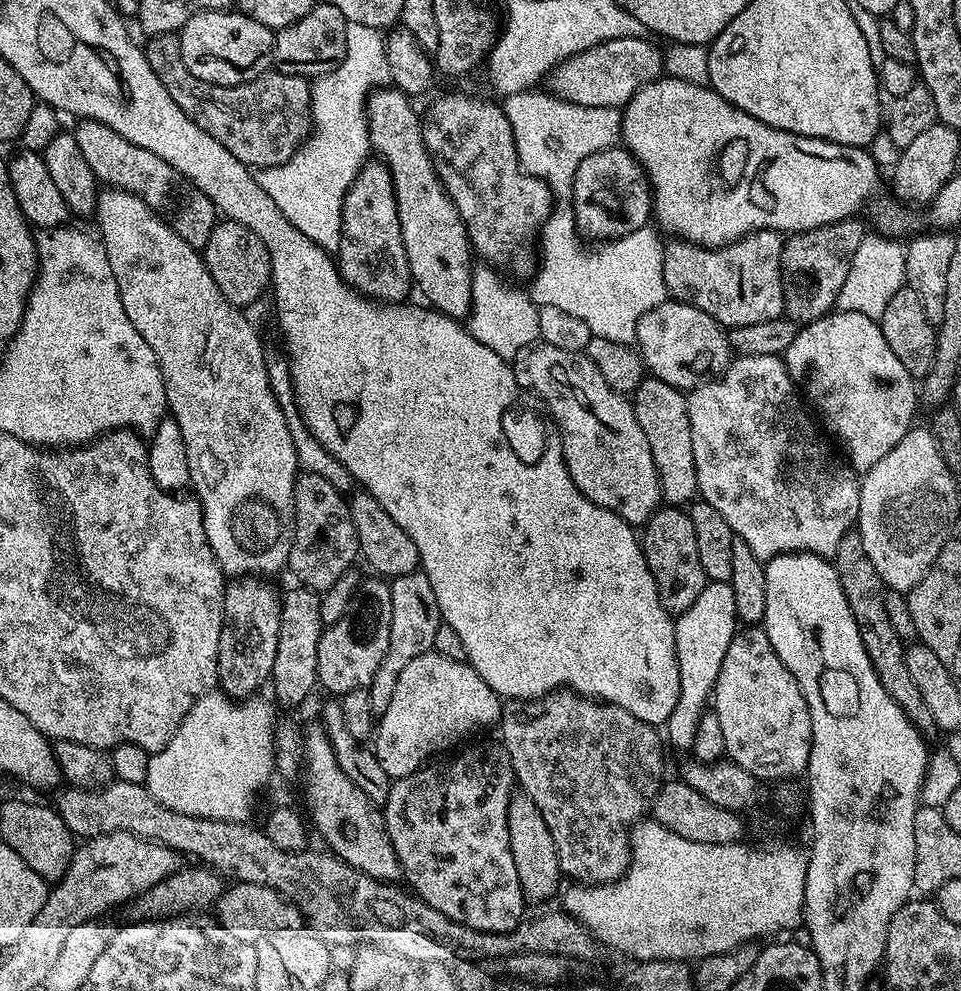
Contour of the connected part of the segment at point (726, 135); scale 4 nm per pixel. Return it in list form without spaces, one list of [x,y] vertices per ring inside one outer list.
[[[667,74],[661,75],[658,80],[644,84],[628,99],[628,103],[622,109],[620,135],[623,147],[632,153],[632,157],[642,165],[644,175],[648,177],[648,186],[652,190],[651,215],[655,222],[657,220],[660,223],[659,231],[661,233],[672,232],[668,234],[682,240],[689,240],[691,244],[701,244],[704,248],[721,248],[727,244],[733,244],[736,240],[741,240],[751,232],[761,232],[767,228],[771,232],[791,234],[814,230],[818,226],[826,226],[839,220],[856,218],[861,215],[859,212],[863,210],[864,203],[874,199],[880,192],[879,174],[881,173],[868,148],[842,146],[822,138],[799,136],[790,134],[786,130],[778,130],[774,126],[766,126],[766,122],[758,122],[758,118],[746,114],[746,110],[738,110],[730,102],[726,102],[726,98],[719,96],[708,84],[682,82]]]

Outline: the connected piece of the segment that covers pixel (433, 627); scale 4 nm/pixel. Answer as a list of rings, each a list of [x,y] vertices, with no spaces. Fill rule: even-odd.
[[[423,570],[395,577],[391,585],[390,646],[386,650],[386,658],[382,658],[378,674],[374,674],[371,688],[368,689],[370,702],[377,714],[390,706],[390,698],[394,698],[394,686],[398,686],[398,677],[402,675],[402,670],[406,670],[406,665],[414,662],[414,658],[432,651],[434,634],[438,634],[438,626],[442,623],[438,598],[434,598],[434,590],[430,590],[430,578],[426,578]]]

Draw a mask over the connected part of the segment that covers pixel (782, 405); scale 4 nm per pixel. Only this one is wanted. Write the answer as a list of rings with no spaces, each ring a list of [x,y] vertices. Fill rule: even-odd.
[[[770,354],[736,356],[719,376],[705,379],[691,389],[687,393],[687,398],[688,413],[690,414],[690,438],[692,439],[694,466],[698,478],[698,496],[710,506],[714,506],[714,510],[718,510],[718,514],[722,514],[722,518],[726,518],[733,537],[744,540],[746,546],[750,546],[750,550],[754,550],[756,557],[765,562],[773,560],[775,556],[780,556],[783,552],[812,552],[816,556],[825,558],[835,557],[838,542],[842,542],[844,535],[857,527],[860,518],[861,477],[847,459],[842,458],[841,453],[835,447],[832,449],[824,441],[825,433],[819,423],[816,425],[812,421],[813,413],[806,407],[796,383],[790,378],[783,359],[780,356],[771,356]]]

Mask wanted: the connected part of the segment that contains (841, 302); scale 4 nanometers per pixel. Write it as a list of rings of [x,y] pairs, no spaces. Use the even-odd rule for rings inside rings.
[[[865,234],[862,242],[858,242],[858,250],[850,262],[846,282],[842,285],[842,290],[838,290],[836,308],[841,312],[866,314],[866,318],[879,321],[882,310],[886,310],[890,298],[894,298],[894,294],[898,294],[898,290],[905,287],[906,247],[896,241],[899,239],[889,238],[884,234],[875,235]]]

